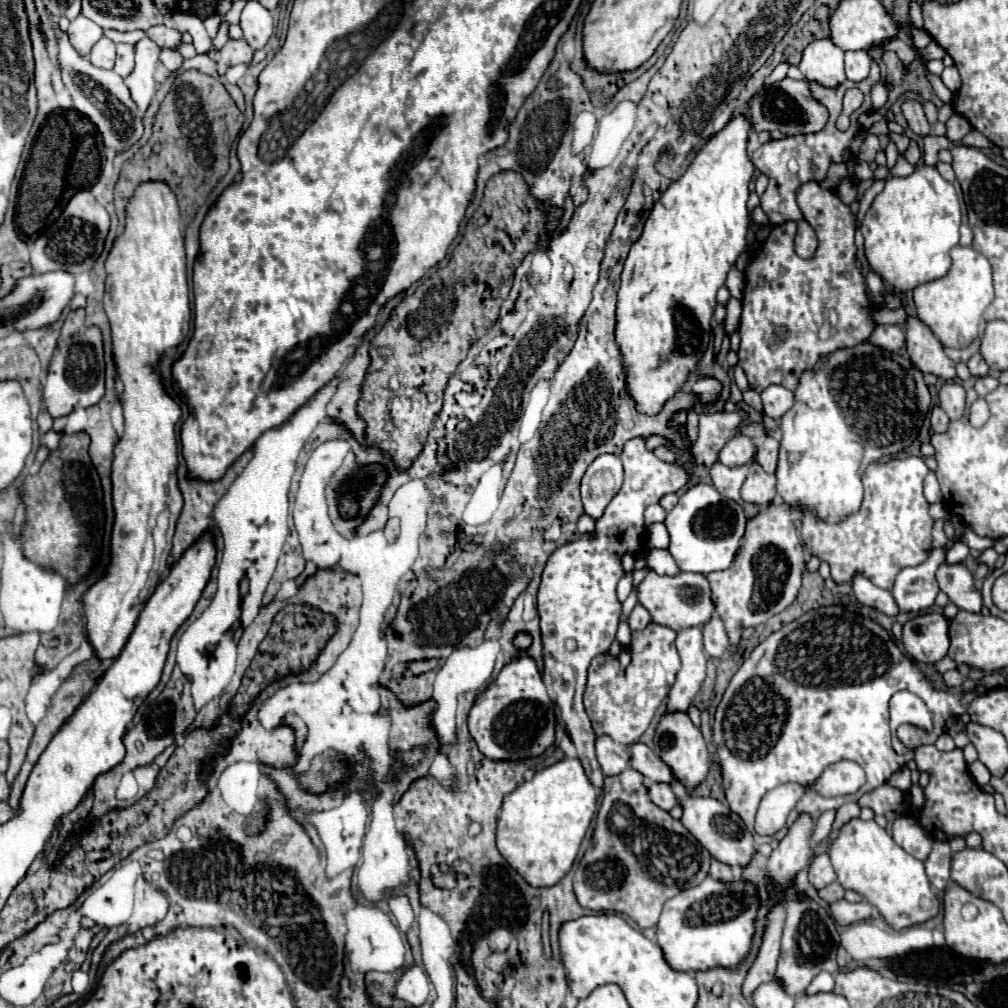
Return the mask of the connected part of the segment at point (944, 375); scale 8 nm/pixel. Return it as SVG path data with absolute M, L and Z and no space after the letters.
M908 318L906 326L906 346L912 362L922 370L930 372L942 380L954 380L954 362L944 354L942 344L932 334L932 330L918 318Z

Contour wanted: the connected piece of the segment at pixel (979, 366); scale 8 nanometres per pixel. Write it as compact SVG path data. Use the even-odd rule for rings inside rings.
M976 352L976 354L972 354L972 358L968 360L968 370L970 370L970 374L972 376L986 376L988 374L988 366L986 366L986 362L984 362L984 358L980 356L980 352Z

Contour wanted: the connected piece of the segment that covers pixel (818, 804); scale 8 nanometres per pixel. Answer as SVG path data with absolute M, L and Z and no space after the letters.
M808 792L808 794L804 794L804 796L798 800L798 804L796 804L796 808L792 810L792 816L788 818L788 824L784 826L784 830L780 830L778 834L774 834L772 838L774 838L774 840L782 840L782 838L786 836L788 828L794 824L794 820L796 820L800 814L808 814L808 816L812 816L814 820L818 820L822 812L826 812L826 810L836 810L836 808L840 808L840 806L846 804L846 802L856 802L860 796L862 796L862 794L848 796L848 798L822 798L822 796L816 796L814 792Z

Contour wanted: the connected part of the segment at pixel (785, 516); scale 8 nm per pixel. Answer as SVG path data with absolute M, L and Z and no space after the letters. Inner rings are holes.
M770 504L756 518L748 520L746 534L740 540L740 550L732 566L722 572L706 574L708 582L712 584L714 612L724 620L730 638L728 652L738 648L744 628L766 624L772 616L780 614L796 600L804 574L802 544L794 524L800 516L804 516L804 512L798 508L790 508L786 504Z

